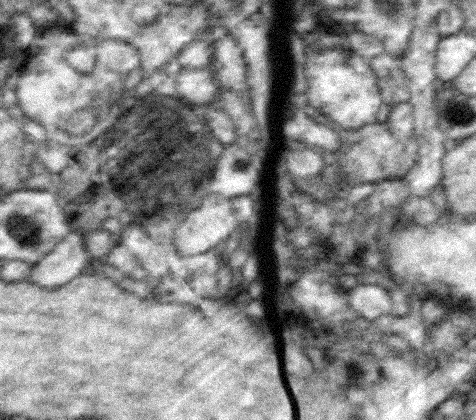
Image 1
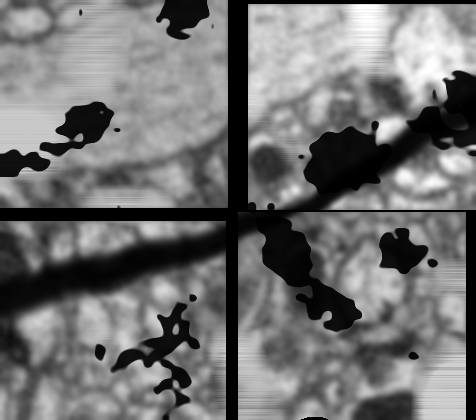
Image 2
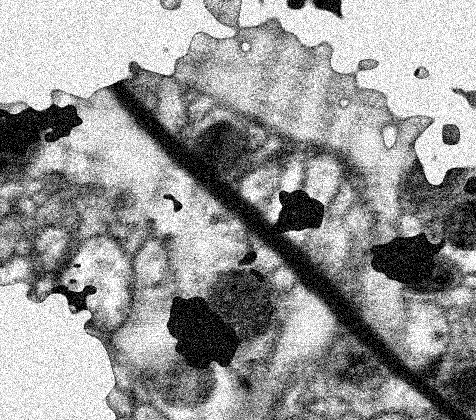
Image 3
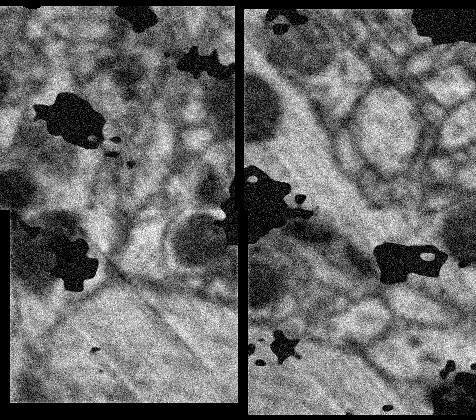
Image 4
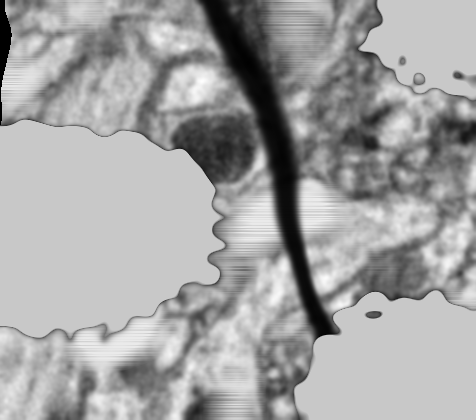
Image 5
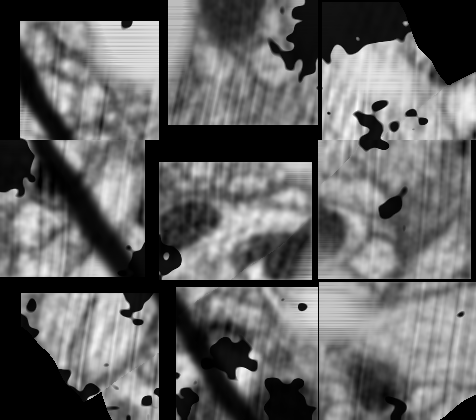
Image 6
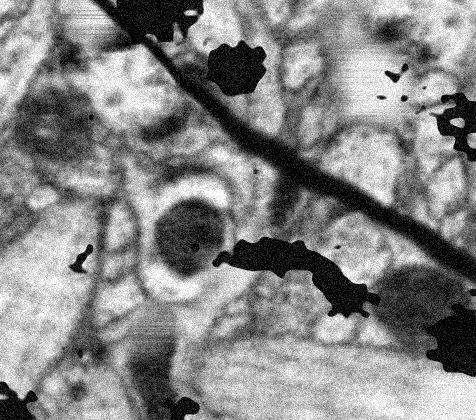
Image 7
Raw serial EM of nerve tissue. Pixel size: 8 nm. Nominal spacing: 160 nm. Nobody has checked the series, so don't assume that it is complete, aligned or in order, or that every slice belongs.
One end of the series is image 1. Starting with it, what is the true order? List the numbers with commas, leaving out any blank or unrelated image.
1, 2, 3, 4, 5, 6, 7

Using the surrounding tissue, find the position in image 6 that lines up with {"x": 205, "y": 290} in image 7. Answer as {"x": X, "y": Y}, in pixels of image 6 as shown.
{"x": 336, "y": 195}

